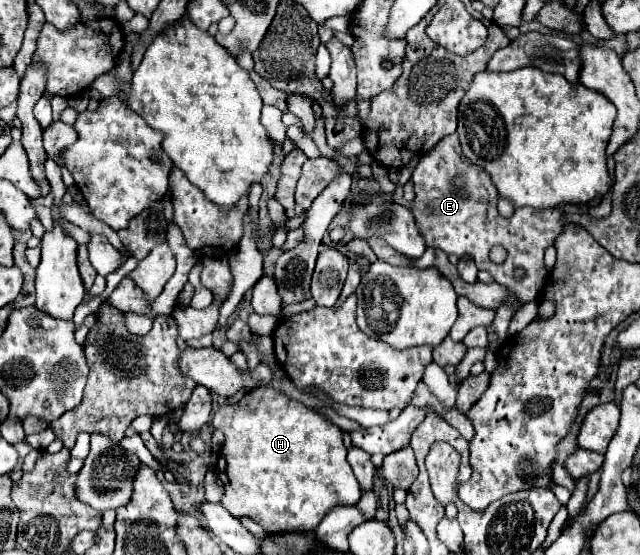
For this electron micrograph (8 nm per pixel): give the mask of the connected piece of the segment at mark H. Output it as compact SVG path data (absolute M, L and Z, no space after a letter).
M261 386L247 392L237 404L221 406L215 412L215 428L225 434L225 442L215 464L215 474L225 484L221 504L233 516L251 516L267 532L311 532L323 516L337 504L357 504L361 486L353 478L347 462L347 448L343 444L343 430L327 420L317 410L307 408L303 402L291 400L271 386Z

